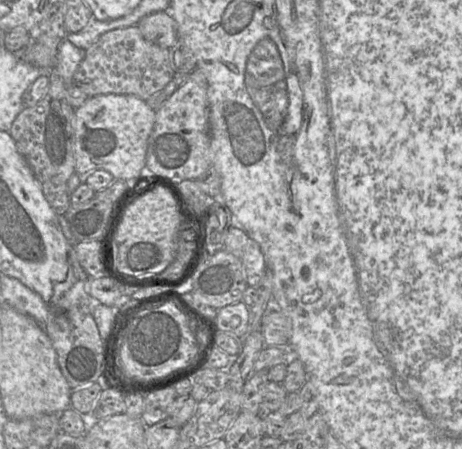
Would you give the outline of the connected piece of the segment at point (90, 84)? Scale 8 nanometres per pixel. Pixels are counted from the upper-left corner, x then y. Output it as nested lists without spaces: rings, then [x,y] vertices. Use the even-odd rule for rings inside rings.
[[[137,25],[102,34],[87,50],[79,64],[73,83],[89,97],[99,94],[131,94],[147,99],[161,91],[173,79],[175,70],[170,60],[170,49],[144,38]]]

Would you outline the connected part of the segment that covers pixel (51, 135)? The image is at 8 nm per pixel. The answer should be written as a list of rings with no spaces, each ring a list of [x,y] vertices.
[[[55,65],[49,72],[49,88],[44,97],[32,106],[26,106],[12,123],[9,134],[17,151],[31,167],[41,184],[43,194],[53,211],[64,214],[70,207],[68,180],[75,173],[74,112],[66,99],[67,88]]]

